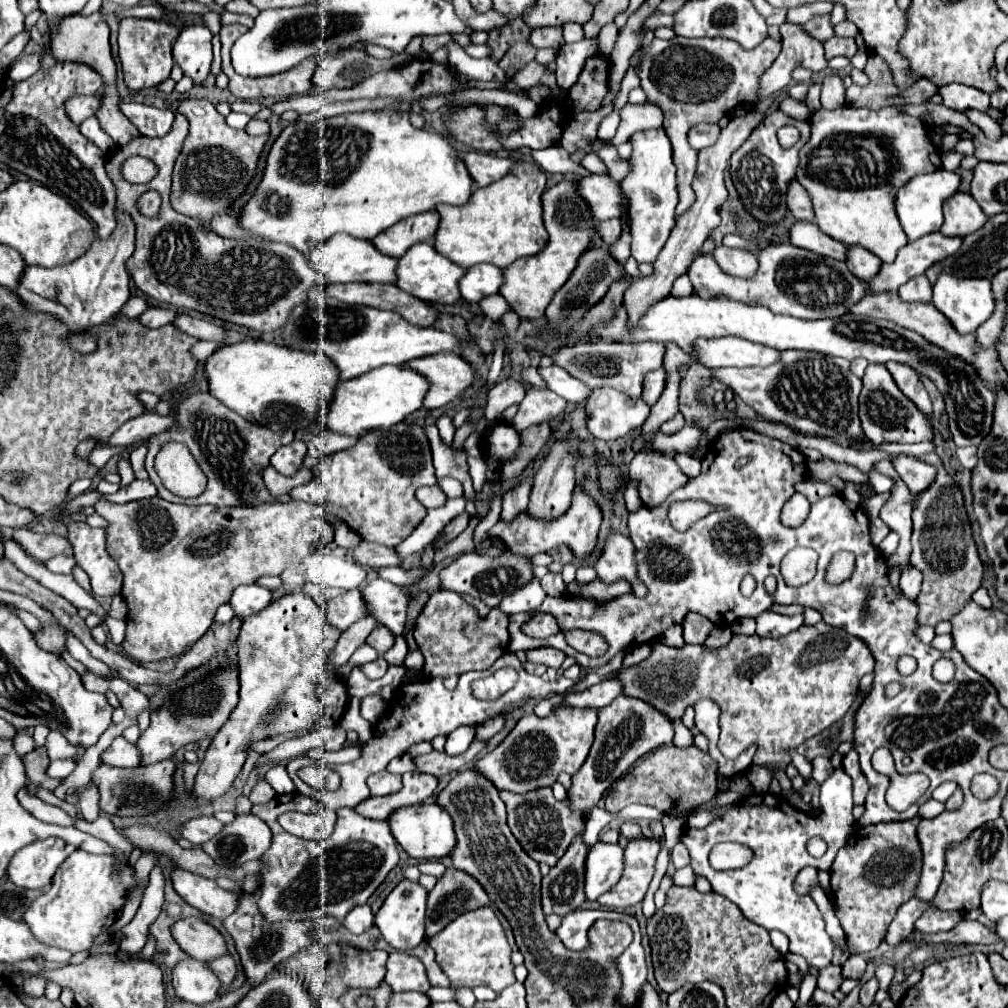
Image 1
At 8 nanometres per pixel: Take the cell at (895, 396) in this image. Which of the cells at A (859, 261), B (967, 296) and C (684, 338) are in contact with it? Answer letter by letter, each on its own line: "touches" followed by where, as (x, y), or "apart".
A: apart
B: apart
C: touches (876, 362)

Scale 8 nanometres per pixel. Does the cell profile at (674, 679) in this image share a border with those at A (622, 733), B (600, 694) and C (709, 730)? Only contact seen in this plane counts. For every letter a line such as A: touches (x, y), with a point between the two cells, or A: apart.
A: touches (648, 704)
B: touches (619, 685)
C: touches (719, 717)

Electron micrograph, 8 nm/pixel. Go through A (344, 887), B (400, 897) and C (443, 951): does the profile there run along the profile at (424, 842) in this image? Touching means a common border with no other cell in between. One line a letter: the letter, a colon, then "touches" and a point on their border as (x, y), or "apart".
A: touches (392, 833)
B: apart
C: apart

